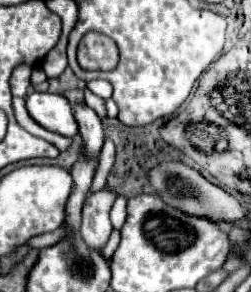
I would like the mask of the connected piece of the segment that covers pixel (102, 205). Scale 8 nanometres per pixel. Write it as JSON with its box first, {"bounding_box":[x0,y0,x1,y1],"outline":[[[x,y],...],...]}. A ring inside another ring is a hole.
{"bounding_box":[81,191,115,251],"outline":[[[97,191],[91,195],[83,205],[83,219],[81,219],[81,239],[93,251],[101,251],[107,245],[107,239],[113,231],[109,221],[109,211],[113,207],[115,193],[111,191]]]}

